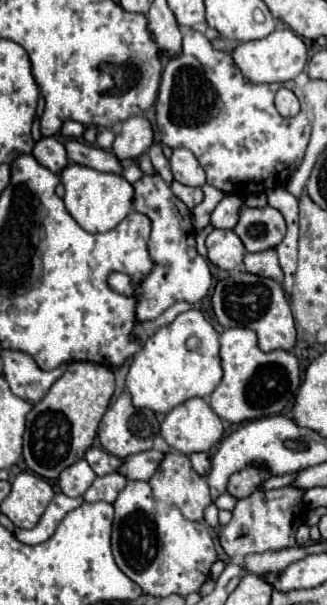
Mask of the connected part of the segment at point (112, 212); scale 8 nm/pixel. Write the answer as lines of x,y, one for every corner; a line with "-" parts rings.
67,164
61,172
61,182
65,186
65,208
75,218
75,222
87,232
107,232
113,230
129,212
133,200
133,186
119,174
99,172
81,164

